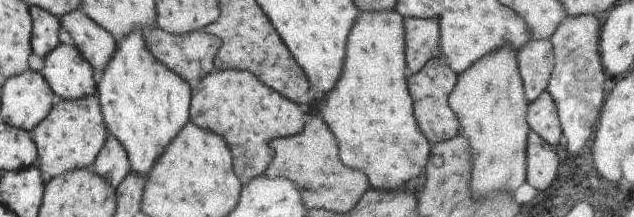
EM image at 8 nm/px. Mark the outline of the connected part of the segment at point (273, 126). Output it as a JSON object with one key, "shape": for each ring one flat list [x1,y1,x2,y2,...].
{"shape":[[212,69,205,78,191,82,192,96,190,102,189,118,193,124,219,134,227,143,231,151,235,174,242,185,249,184,252,178,263,175,270,160,274,158,274,151,270,142,274,139,293,137,304,130,307,116,297,104,270,90,257,76,250,72,237,70,217,71]]}

